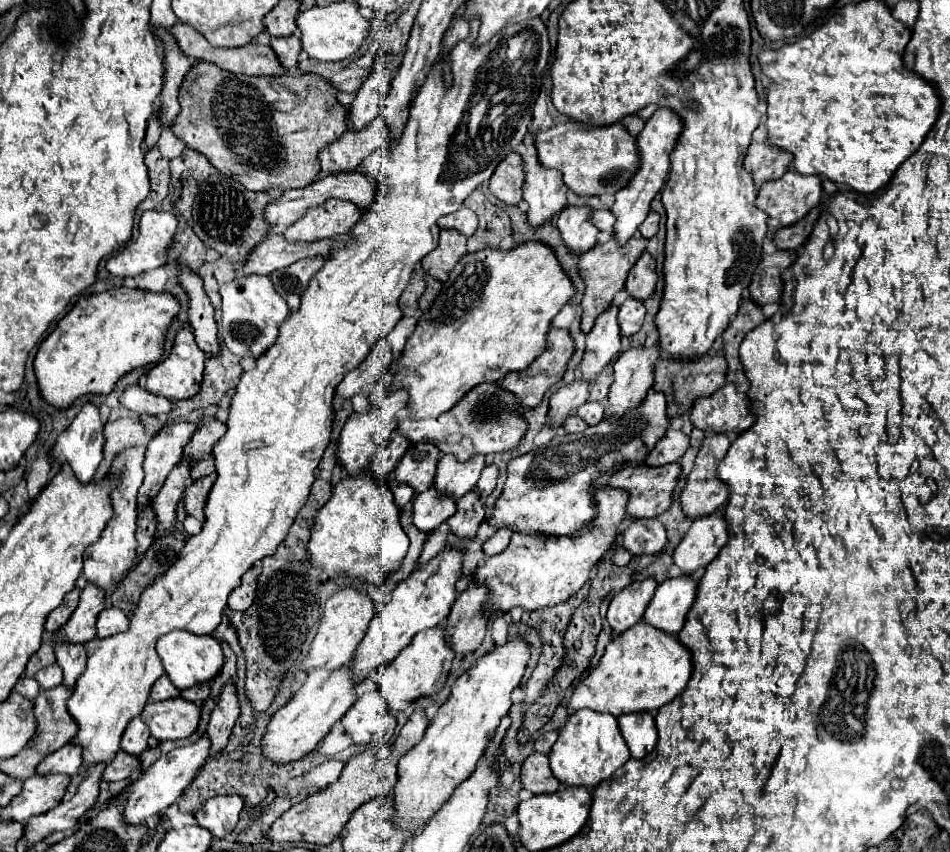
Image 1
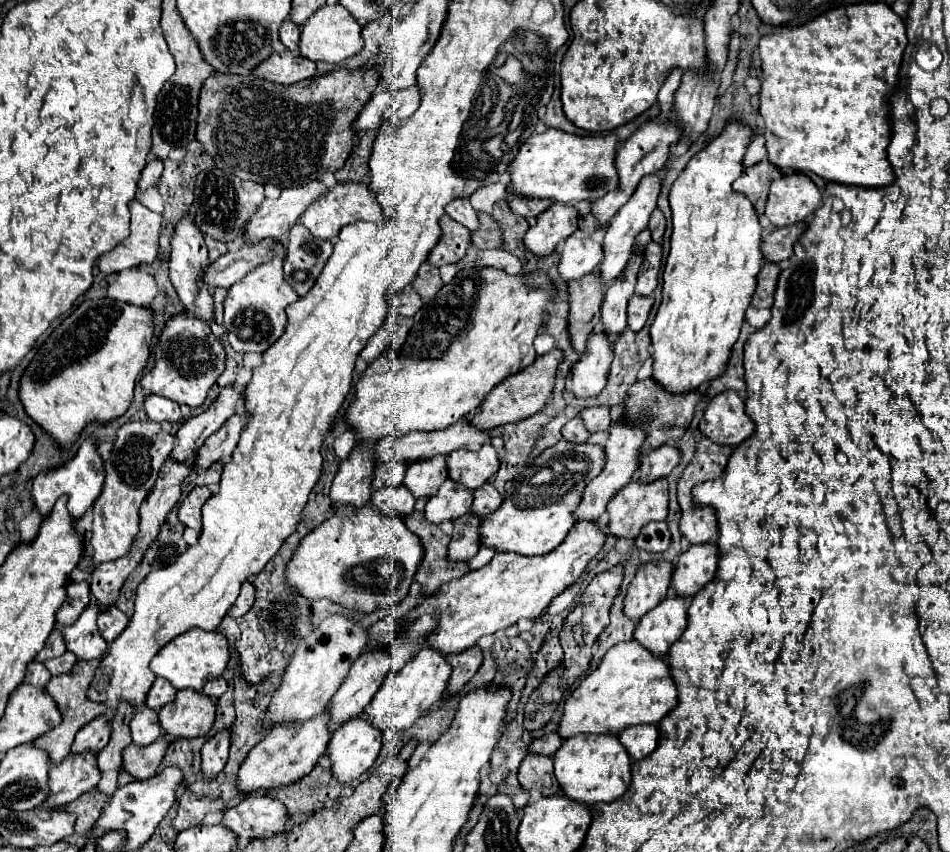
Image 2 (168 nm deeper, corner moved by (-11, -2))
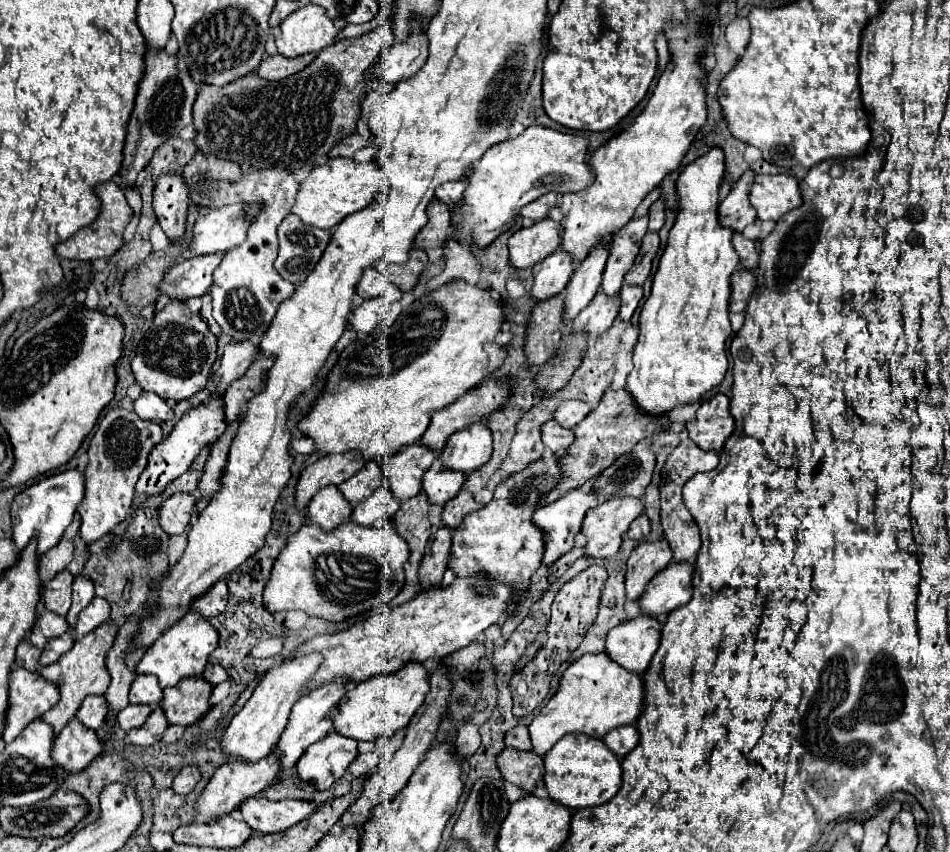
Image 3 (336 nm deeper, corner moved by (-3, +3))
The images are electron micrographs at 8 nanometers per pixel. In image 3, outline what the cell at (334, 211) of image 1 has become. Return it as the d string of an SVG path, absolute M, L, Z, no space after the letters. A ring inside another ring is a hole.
M330 158L324 166L312 168L310 176L300 184L292 214L296 214L308 226L330 230L340 224L344 216L368 206L374 194L386 186L388 182L384 182L384 172L374 162L356 164L348 158Z

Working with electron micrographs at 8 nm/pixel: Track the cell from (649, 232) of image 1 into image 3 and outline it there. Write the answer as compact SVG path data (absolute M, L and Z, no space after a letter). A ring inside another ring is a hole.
M656 200L652 206L650 206L650 210L648 210L648 228L652 230L652 232L658 232L662 226L664 226L664 204L662 204L662 200Z

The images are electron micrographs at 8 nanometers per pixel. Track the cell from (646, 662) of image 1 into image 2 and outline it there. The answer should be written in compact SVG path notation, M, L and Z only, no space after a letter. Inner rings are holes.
M634 639L610 647L600 665L572 691L558 721L558 735L562 739L578 733L592 735L620 735L632 725L656 725L672 707L676 707L678 691L670 675L668 661L654 657Z

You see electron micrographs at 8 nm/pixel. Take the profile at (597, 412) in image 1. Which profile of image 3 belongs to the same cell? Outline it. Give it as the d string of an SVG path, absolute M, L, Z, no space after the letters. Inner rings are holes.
M566 400L566 402L562 402L562 404L558 406L554 418L556 418L556 422L560 422L564 428L574 428L578 422L582 422L582 420L588 416L590 410L592 410L592 408L590 408L586 402L582 402L582 400Z

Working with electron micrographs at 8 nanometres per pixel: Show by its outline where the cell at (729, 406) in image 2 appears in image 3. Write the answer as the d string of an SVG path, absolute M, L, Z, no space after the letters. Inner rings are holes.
M716 394L700 404L696 418L686 424L690 438L702 450L720 450L734 430L734 418L730 414L730 398Z

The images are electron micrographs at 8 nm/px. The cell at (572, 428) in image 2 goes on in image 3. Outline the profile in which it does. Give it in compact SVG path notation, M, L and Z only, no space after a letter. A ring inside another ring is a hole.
M548 420L542 426L542 440L550 452L562 456L572 446L572 430L562 428L556 420Z

